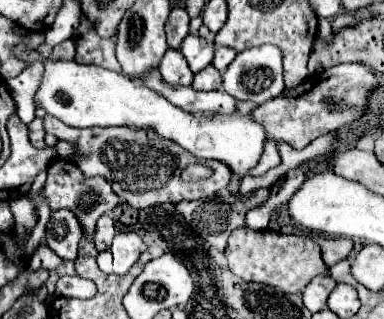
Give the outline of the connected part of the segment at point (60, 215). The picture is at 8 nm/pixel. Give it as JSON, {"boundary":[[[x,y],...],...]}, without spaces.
{"boundary":[[[70,210],[52,212],[46,226],[46,244],[62,260],[76,260],[78,246],[82,240],[82,228]]]}

